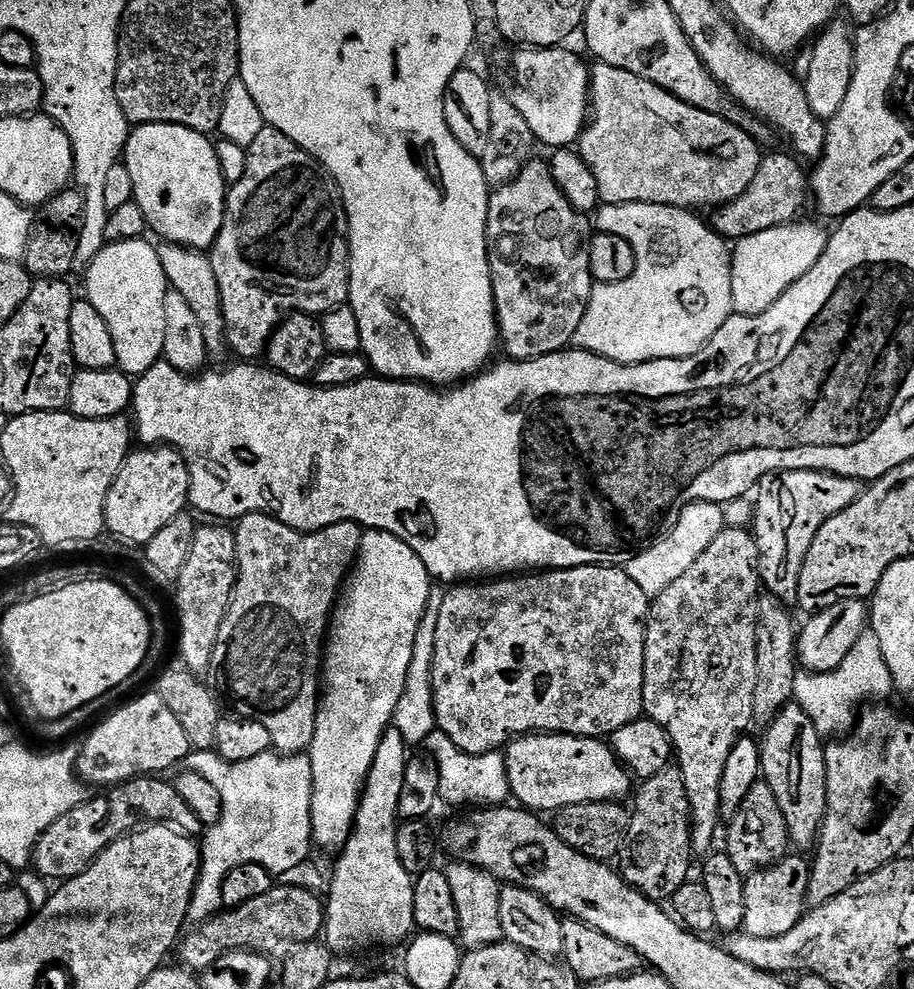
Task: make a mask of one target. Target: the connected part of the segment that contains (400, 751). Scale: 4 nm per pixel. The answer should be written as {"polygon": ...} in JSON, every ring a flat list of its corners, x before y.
{"polygon":[[395,726,389,727,382,742,378,744,378,754,374,756,368,782,360,796,356,824,344,844,332,880,330,876,322,936,337,957,352,956,355,952,364,952,367,948,378,947,379,944,403,945,416,928,416,885,406,866,402,866,396,845,396,829,400,820,399,798,410,759,408,751,410,745,402,734]]}

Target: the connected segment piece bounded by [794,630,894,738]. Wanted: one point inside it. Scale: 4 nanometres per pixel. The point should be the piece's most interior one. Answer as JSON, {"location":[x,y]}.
{"location":[830,699]}

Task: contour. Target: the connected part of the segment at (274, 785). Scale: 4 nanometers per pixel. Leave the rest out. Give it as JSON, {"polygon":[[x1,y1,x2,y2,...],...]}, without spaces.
{"polygon":[[193,750,184,759,183,767,214,782,224,803,222,829,212,830,203,837,200,854,200,877,188,907,187,923,205,924,224,908,222,884,230,870,238,866,257,864,268,872,279,874,279,885,297,885,320,892,326,880,319,868,303,862,314,848,312,838,312,762,307,755,285,756,269,750,258,758,230,762,215,750]]}

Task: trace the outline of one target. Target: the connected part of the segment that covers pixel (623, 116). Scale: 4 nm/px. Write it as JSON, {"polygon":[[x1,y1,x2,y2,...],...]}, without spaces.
{"polygon":[[599,62,593,63,590,68,590,119,587,121,584,133,580,135,578,141,578,151,580,157,590,166,594,178,598,182,601,201,605,204,661,204,671,208,682,208,685,210,695,209,695,204,712,204,719,206,725,201,733,200,736,196,741,196,745,185,728,184,724,185,722,181,716,180,716,164,710,157,700,157,700,152,696,149,696,132,688,128,689,105,677,98,674,93,669,92,667,88,658,86,646,78,638,78,638,74,630,74,630,70,618,70,618,66,610,66]]}

